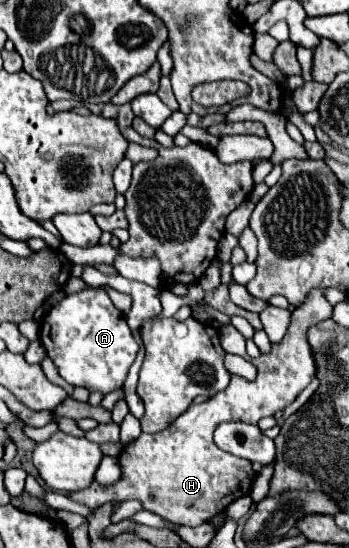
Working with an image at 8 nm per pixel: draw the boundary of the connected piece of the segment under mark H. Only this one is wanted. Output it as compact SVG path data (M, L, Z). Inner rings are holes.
M311 290L307 300L303 300L303 304L293 312L293 320L283 342L275 344L271 354L261 354L259 358L247 356L246 340L235 330L235 326L221 326L219 338L223 350L243 356L253 366L257 366L257 380L247 382L239 376L233 376L231 384L223 392L203 404L191 404L189 410L166 429L157 434L141 434L119 454L119 484L111 484L111 488L91 484L87 492L75 492L71 498L93 510L107 502L139 500L145 510L173 524L199 526L223 512L233 500L247 496L255 476L251 462L215 448L213 430L217 424L227 420L245 420L249 424L257 424L261 418L273 416L275 412L289 406L315 374L315 360L311 346L305 340L305 332L313 324L327 320L331 312L333 306L325 300L323 290Z

